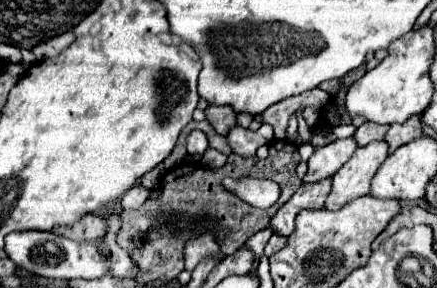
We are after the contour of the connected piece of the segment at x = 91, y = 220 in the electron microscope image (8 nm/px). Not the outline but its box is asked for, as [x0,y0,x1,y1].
[54,213,106,241]

